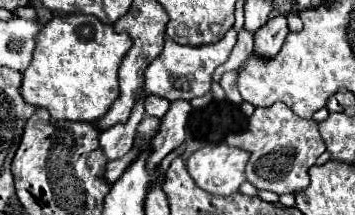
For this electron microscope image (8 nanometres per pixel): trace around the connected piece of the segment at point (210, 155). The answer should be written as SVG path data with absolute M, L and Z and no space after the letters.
M222 142L206 144L196 150L186 160L186 168L202 190L216 196L230 196L238 192L240 184L244 182L246 162L248 154L244 150Z

